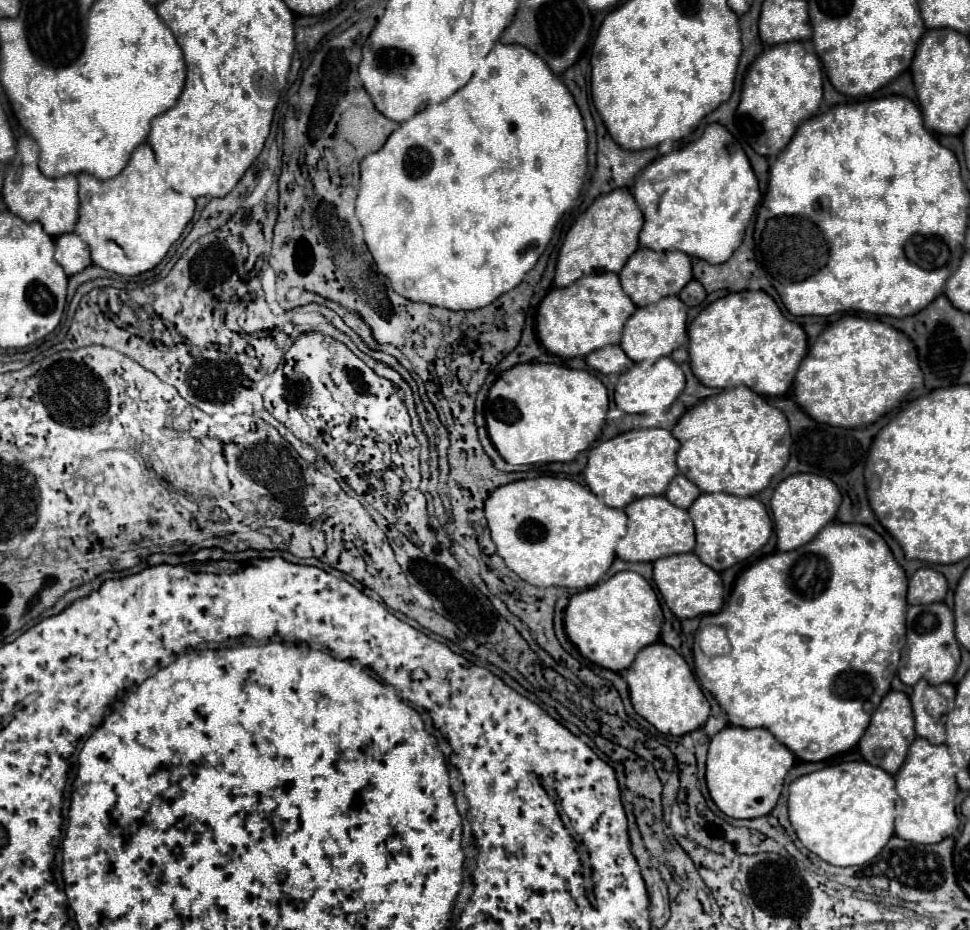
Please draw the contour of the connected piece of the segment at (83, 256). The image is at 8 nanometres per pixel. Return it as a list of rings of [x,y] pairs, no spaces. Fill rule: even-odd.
[[[65,233],[55,239],[55,261],[71,277],[91,265],[87,243],[77,233]]]

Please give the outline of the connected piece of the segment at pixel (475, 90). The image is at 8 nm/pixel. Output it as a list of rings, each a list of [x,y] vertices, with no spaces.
[[[497,43],[487,57],[479,61],[471,81],[459,89],[453,97],[441,103],[425,103],[415,117],[401,123],[387,143],[363,157],[361,161],[361,189],[357,195],[355,215],[365,231],[365,245],[373,255],[377,269],[389,279],[395,293],[409,301],[437,305],[449,311],[473,311],[493,303],[499,295],[517,287],[523,277],[535,267],[537,259],[549,245],[557,221],[567,209],[573,207],[579,191],[583,187],[583,177],[587,171],[587,135],[581,113],[573,101],[573,95],[563,85],[563,81],[551,73],[547,63],[523,45],[503,45]]]

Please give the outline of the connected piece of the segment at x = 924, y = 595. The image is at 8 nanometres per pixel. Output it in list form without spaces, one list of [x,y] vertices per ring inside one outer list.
[[[921,567],[909,579],[907,603],[921,605],[921,603],[943,601],[945,593],[947,593],[947,579],[929,567]]]

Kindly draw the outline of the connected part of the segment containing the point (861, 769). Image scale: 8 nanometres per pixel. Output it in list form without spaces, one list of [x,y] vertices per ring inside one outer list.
[[[865,761],[831,765],[789,785],[789,819],[799,841],[837,867],[865,865],[877,857],[893,837],[895,815],[901,805],[895,775]]]

